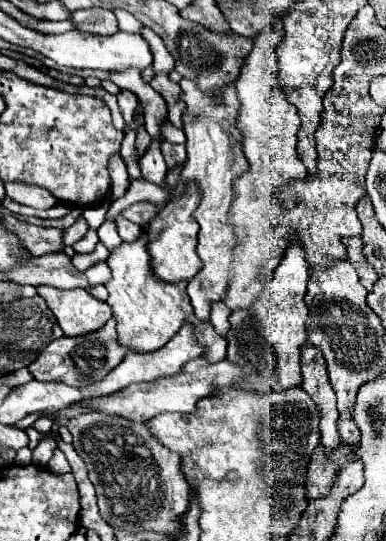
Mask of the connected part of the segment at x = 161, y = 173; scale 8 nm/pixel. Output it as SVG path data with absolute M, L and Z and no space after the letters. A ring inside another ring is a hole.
M151 140L145 156L139 160L143 178L153 180L155 184L161 184L163 178L165 178L165 172L167 172L167 164L165 164L165 160L163 160L163 156L161 156L159 144L161 144L159 140Z

